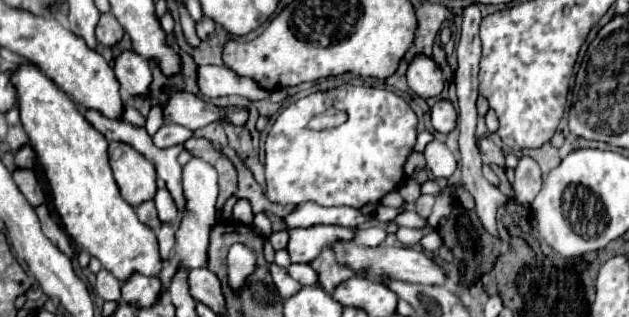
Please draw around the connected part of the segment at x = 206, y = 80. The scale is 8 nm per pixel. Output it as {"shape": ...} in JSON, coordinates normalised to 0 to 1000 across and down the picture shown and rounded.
{"shape":[[[328,205],[315,211],[312,262],[324,306],[353,306],[353,300],[385,300],[397,319],[417,319],[432,300],[432,287],[417,281],[404,249],[382,243],[362,211]]]}

